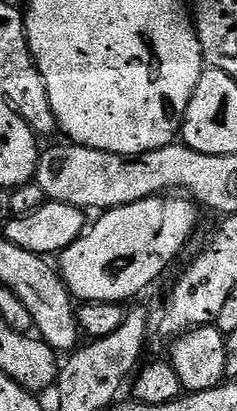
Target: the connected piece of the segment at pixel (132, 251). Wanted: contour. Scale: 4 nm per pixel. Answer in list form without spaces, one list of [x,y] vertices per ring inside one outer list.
[[[160,194],[141,202],[129,202],[125,206],[108,208],[95,225],[88,227],[84,235],[57,256],[57,271],[67,283],[72,297],[79,302],[109,302],[123,304],[139,296],[179,255],[195,232],[200,209],[194,200],[183,194]]]

